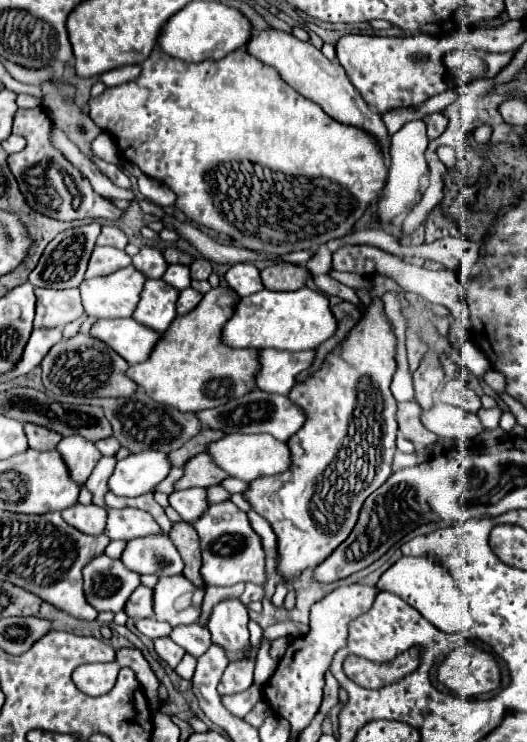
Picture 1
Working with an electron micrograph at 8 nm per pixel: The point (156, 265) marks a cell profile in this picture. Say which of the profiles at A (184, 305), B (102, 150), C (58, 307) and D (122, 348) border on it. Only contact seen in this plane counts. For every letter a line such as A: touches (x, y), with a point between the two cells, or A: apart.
A: apart
B: apart
C: apart
D: apart

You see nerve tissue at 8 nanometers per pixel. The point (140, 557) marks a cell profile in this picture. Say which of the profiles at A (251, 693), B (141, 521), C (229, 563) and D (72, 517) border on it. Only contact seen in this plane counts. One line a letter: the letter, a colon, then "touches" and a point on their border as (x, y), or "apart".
A: apart
B: touches (144, 535)
C: apart
D: apart

